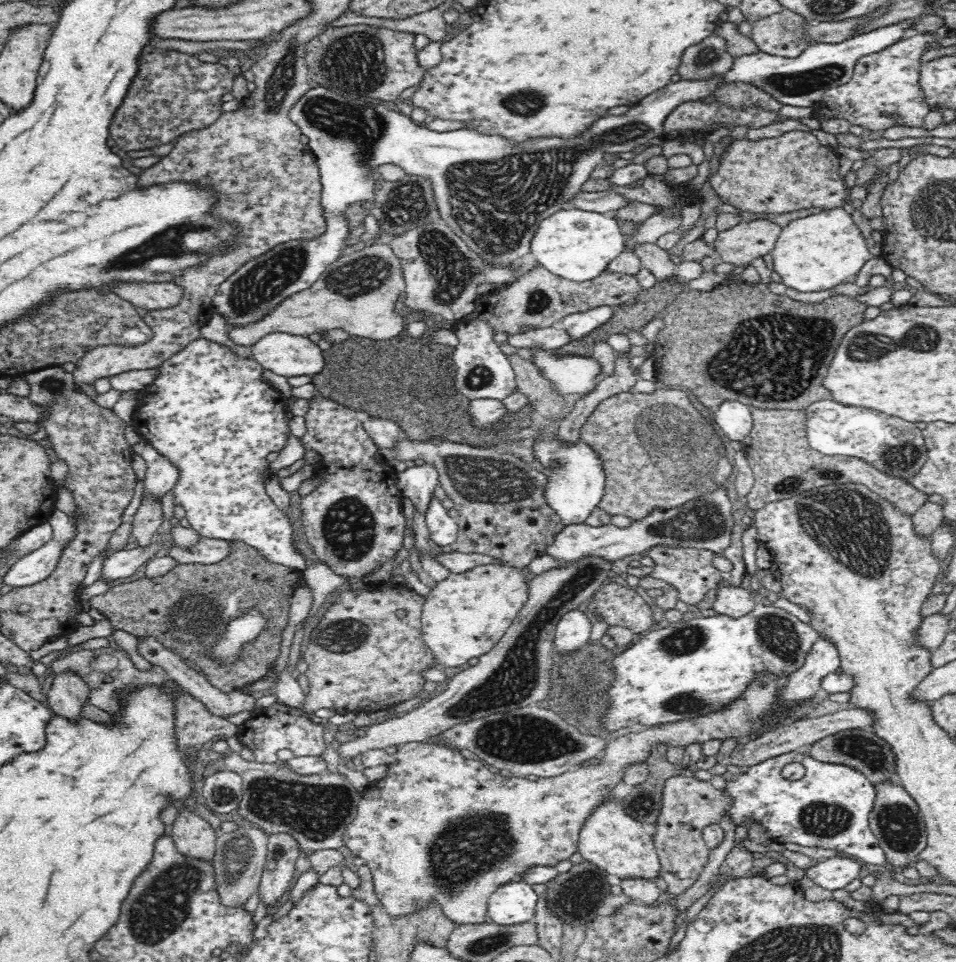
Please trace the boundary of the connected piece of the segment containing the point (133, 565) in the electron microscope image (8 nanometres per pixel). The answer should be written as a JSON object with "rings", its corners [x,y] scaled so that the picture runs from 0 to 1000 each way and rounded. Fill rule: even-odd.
{"rings":[[[165,562],[155,568],[144,568],[137,572],[119,573],[108,582],[106,603],[126,603],[138,599],[149,586],[153,586],[171,571],[171,563]]]}

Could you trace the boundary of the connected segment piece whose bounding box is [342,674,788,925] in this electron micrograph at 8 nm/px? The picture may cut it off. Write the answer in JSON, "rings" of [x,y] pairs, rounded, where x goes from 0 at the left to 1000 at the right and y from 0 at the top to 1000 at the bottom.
{"rings":[[[793,701],[787,711],[782,711],[780,719],[776,723],[768,727],[764,732],[756,734],[752,739],[748,741],[737,742],[736,744],[729,744],[721,746],[720,748],[712,748],[706,752],[697,752],[694,754],[685,754],[678,758],[672,759],[667,762],[659,762],[657,764],[647,765],[642,769],[638,769],[634,775],[633,781],[628,785],[628,794],[619,794],[617,796],[609,796],[604,799],[589,802],[587,806],[578,807],[575,809],[565,809],[563,811],[553,811],[546,808],[529,808],[523,806],[523,804],[515,804],[504,792],[500,790],[493,790],[485,788],[480,781],[469,779],[460,774],[452,773],[449,771],[429,771],[418,775],[417,780],[412,784],[413,792],[409,793],[406,798],[405,806],[395,812],[388,813],[380,823],[379,830],[374,834],[374,844],[370,849],[370,852],[366,854],[366,859],[362,861],[360,869],[358,869],[360,878],[366,881],[367,886],[371,890],[381,892],[382,898],[385,904],[390,910],[390,923],[394,930],[394,936],[401,940],[403,947],[410,954],[411,957],[417,957],[423,952],[431,950],[431,948],[439,947],[446,943],[448,938],[455,938],[463,947],[463,951],[471,956],[471,958],[477,962],[483,960],[504,960],[504,958],[512,958],[509,952],[509,942],[513,931],[522,923],[527,922],[527,919],[531,917],[544,917],[548,916],[548,906],[552,902],[559,900],[573,900],[579,901],[584,896],[588,894],[594,894],[600,886],[605,886],[605,873],[607,863],[611,859],[617,844],[621,844],[621,840],[626,840],[630,834],[634,834],[638,830],[638,821],[640,821],[644,815],[649,815],[652,812],[655,798],[659,798],[661,795],[667,795],[676,793],[677,788],[682,782],[682,778],[694,773],[698,777],[718,777],[722,773],[732,773],[742,771],[741,769],[753,769],[757,770],[759,767],[768,767],[772,770],[778,765],[785,765],[789,763],[791,759],[797,757],[797,744],[801,740],[805,740],[814,728],[817,716],[822,713],[823,703],[815,705],[808,701]]]}

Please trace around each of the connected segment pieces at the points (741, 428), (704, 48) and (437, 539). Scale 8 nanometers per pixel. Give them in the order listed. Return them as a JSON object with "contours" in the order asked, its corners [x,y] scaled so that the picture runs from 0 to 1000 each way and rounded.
{"contours":[[[[757,417],[747,425],[748,438],[760,451],[768,463],[773,465],[775,457],[785,449],[788,442],[787,424],[774,417]]],[[[741,37],[721,48],[713,57],[708,76],[715,83],[738,83],[741,79],[762,75],[762,53],[754,37]]],[[[454,514],[446,530],[445,542],[450,551],[451,560],[458,568],[474,567],[479,559],[479,544],[475,538],[471,538],[470,532],[464,528]]]]}

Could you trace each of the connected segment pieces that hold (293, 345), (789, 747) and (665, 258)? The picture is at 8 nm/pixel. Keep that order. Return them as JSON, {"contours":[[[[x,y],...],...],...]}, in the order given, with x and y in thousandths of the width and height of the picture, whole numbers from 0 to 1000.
{"contours":[[[[282,345],[262,362],[266,374],[293,391],[333,389],[340,378],[338,365],[331,357],[306,346]]],[[[891,735],[880,737],[871,742],[861,743],[851,746],[839,746],[828,752],[818,753],[810,757],[805,757],[803,761],[795,763],[790,768],[785,768],[780,773],[772,773],[770,779],[764,784],[759,794],[773,796],[776,799],[781,799],[791,794],[797,793],[799,790],[817,786],[824,782],[832,782],[843,779],[845,775],[860,769],[864,765],[881,761],[881,759],[893,759],[895,757],[908,757],[914,755],[914,743],[908,737]]],[[[686,253],[669,254],[664,256],[664,266],[671,271],[671,277],[676,278],[688,292],[703,291],[708,274],[703,270],[703,265],[686,255]]]]}

